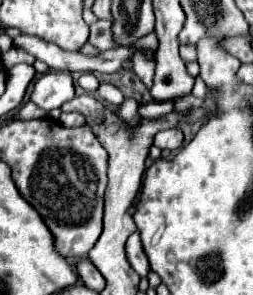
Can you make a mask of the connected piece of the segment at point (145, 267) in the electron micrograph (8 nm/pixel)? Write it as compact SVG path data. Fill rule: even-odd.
M134 231L128 241L126 241L126 257L132 265L132 269L140 275L140 277L146 277L148 271L150 271L150 265L148 265L148 257L142 249L142 241L138 237L138 231Z

